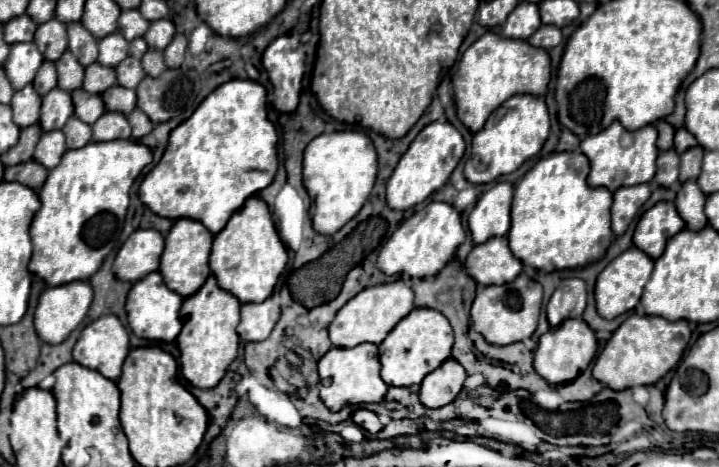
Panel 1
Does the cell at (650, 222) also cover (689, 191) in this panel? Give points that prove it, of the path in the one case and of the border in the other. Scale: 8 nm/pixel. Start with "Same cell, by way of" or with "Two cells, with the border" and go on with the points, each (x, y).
Two cells, with the border (674, 202), (675, 206), (677, 207), (677, 212), (685, 221), (686, 227)

